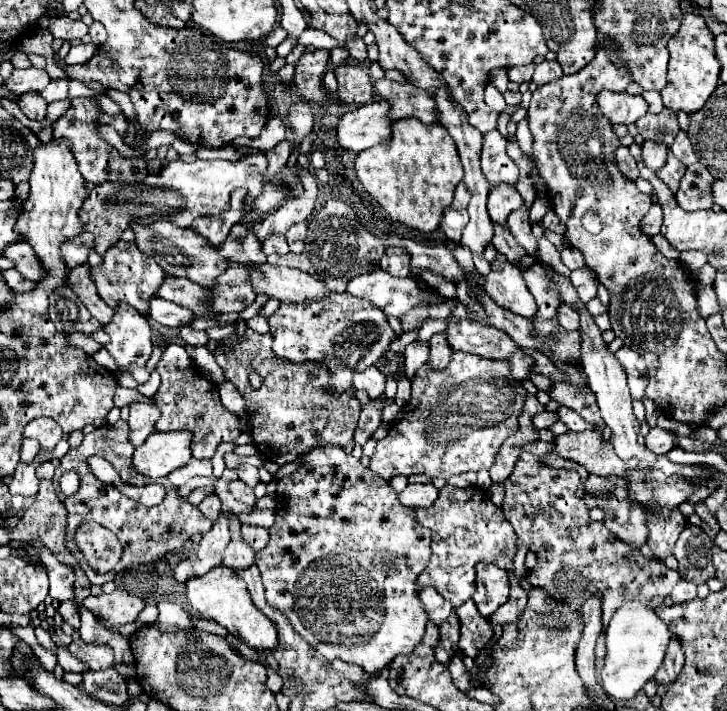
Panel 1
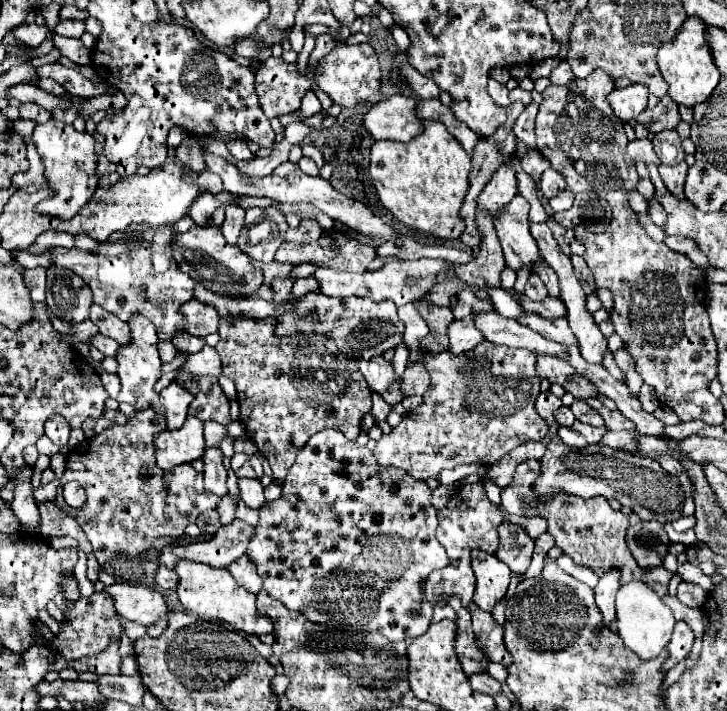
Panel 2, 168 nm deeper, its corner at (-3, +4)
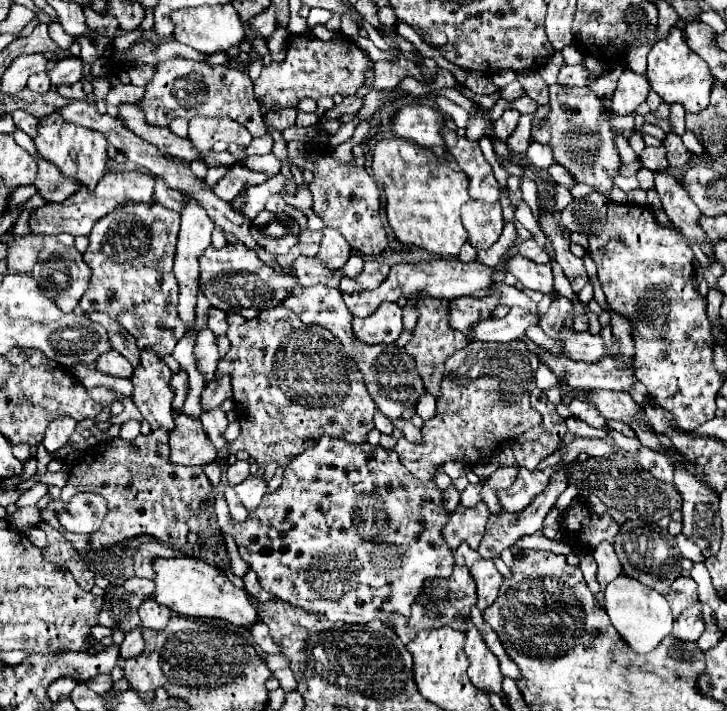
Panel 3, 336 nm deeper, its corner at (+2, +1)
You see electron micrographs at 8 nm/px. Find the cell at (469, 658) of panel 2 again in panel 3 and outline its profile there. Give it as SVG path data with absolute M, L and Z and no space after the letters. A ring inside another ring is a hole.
M467 620L467 640L465 640L465 654L469 658L469 680L477 686L477 688L487 688L493 692L501 694L501 682L503 682L503 674L499 672L499 662L497 656L493 656L493 652L487 648L487 644L483 642L481 634L477 632L475 624L471 624L471 620Z

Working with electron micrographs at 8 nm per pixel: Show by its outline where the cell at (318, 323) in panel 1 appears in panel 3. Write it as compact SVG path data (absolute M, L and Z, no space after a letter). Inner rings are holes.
M383 302L375 314L353 318L353 334L363 344L393 344L403 332L401 308L395 302Z

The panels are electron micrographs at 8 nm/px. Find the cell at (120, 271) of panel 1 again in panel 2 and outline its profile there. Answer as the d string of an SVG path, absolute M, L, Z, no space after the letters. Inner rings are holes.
M136 223L136 225L130 225L126 231L114 231L108 237L108 241L98 245L96 251L80 251L76 247L72 247L72 249L54 247L52 255L54 255L56 265L68 267L70 271L80 273L80 277L84 277L84 281L88 283L88 287L94 293L92 301L96 305L114 313L124 323L128 323L134 315L144 315L148 321L152 321L156 325L160 339L172 341L178 333L186 333L186 327L184 327L186 323L184 323L184 315L180 313L180 305L184 305L186 301L190 301L194 297L192 277L188 273L180 271L180 265L172 257L172 243L176 241L176 237L178 237L178 233L172 229L172 225L150 227L148 223L140 223L140 225Z

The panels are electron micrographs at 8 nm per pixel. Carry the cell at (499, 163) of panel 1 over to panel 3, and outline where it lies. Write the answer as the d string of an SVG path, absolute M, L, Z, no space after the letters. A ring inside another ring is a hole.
M469 200L461 212L463 226L467 228L469 242L477 248L493 246L503 228L503 206L501 204L483 204L481 200Z

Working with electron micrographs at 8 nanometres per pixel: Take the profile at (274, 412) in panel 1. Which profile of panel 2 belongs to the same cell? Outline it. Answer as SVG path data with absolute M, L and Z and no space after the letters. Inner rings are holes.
M226 315L220 319L220 343L216 351L222 361L222 375L230 377L238 389L240 421L244 423L246 435L254 441L258 451L268 459L272 467L272 479L284 481L296 453L306 445L306 441L320 429L338 429L348 439L356 439L362 433L362 417L370 413L372 391L356 367L356 359L340 355L332 339L320 333L296 333L288 337L278 337L274 333L278 321L272 319L248 319Z

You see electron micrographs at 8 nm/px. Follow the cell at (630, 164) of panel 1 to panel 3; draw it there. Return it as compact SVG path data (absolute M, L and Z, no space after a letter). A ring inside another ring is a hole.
M647 146L647 148L641 152L639 160L641 160L641 164L643 164L645 168L649 168L651 172L665 172L665 170L669 170L667 158L665 158L665 148L663 148L663 146L659 146L659 148L649 148L649 146Z

